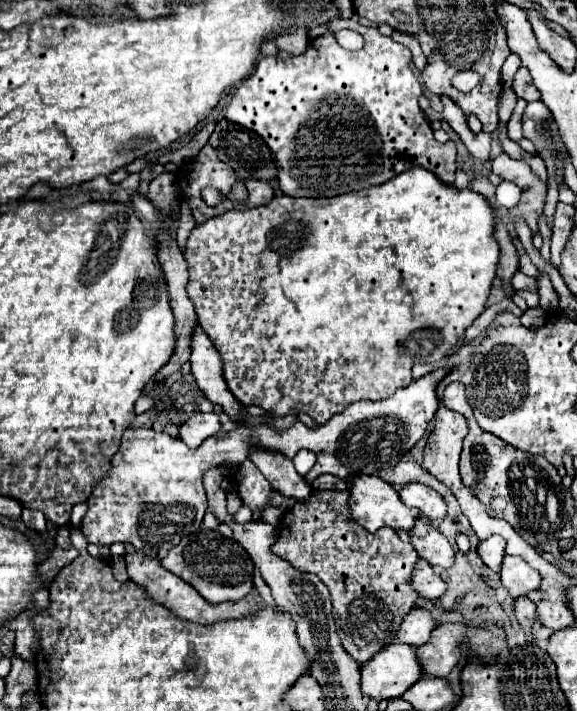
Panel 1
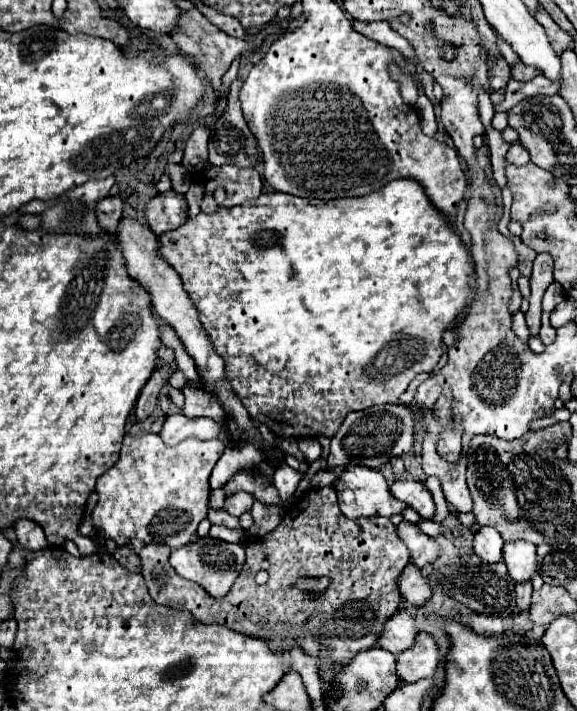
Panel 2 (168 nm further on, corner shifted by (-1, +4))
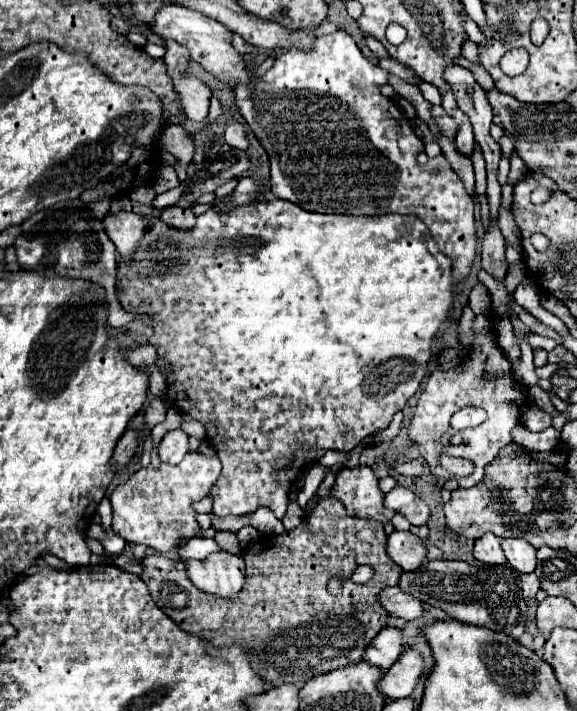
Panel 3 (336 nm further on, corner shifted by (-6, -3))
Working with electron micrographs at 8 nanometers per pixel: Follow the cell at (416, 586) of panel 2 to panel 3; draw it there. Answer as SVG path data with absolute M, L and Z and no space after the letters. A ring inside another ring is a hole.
M398 585L386 587L386 589L380 593L380 601L382 601L382 607L388 609L390 615L402 617L402 619L406 619L406 621L418 619L418 617L422 617L422 613L424 613L422 601L414 599L410 593L402 591Z

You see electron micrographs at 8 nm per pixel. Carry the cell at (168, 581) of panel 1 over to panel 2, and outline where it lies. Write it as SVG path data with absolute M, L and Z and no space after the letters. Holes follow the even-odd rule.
M333 486L311 488L305 498L285 510L281 524L273 532L263 538L249 538L245 542L245 552L247 560L243 564L243 570L229 594L223 598L213 598L199 584L181 578L169 564L171 550L161 544L143 546L143 550L139 552L143 562L141 574L145 578L149 594L155 598L157 604L165 604L175 610L189 610L203 624L221 624L245 636L261 638L269 644L269 648L273 648L273 652L287 652L291 650L293 642L305 654L329 656L337 664L345 664L359 652L373 648L385 628L385 622L397 612L397 606L401 604L401 594L397 592L397 576L409 564L409 552L397 536L395 526L389 522L389 518L383 516L357 520L345 518L337 506L337 494ZM259 570L265 570L269 574L269 580L263 586L255 584L255 574ZM321 576L329 578L329 586L317 596L305 594L295 586L301 578Z

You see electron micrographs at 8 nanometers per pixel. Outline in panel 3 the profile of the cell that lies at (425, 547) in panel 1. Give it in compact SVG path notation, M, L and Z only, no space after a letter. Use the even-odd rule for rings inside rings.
M394 531L388 537L386 551L404 571L418 569L418 565L422 565L428 555L424 541L416 535L412 535L410 531Z

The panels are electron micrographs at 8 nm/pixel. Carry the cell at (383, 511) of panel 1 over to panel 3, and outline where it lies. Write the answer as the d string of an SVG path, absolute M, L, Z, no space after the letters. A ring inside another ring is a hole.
M366 465L340 469L336 473L332 495L344 503L348 515L352 517L388 523L396 515L392 509L384 507L384 493L378 487L378 479Z

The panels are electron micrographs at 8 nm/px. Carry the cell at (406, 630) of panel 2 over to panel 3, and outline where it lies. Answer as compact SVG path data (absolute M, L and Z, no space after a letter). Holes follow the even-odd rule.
M386 627L382 629L382 633L378 633L378 637L374 637L374 641L370 643L370 649L366 649L364 661L386 671L398 661L398 657L404 651L406 651L406 645L402 639L402 631L396 627Z

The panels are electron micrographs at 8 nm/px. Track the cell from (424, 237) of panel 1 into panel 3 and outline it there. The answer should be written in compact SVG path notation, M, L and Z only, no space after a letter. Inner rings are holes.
M284 199L254 201L228 211L226 221L200 221L190 231L178 231L162 221L156 221L146 229L138 253L130 259L120 257L118 265L122 265L122 269L118 269L118 285L124 289L124 293L118 295L120 303L128 311L148 313L154 319L154 335L150 345L154 345L158 355L164 357L174 369L174 385L178 391L174 407L190 413L206 427L208 443L216 449L216 455L222 461L222 473L210 491L214 497L212 513L218 517L246 515L256 511L260 505L266 505L278 519L282 519L286 513L288 493L298 475L308 469L308 463L320 459L328 449L350 451L360 443L360 439L378 429L386 429L394 413L406 405L406 401L424 381L432 361L432 341L438 329L448 321L448 315L454 307L454 275L450 257L438 249L438 243L430 235L430 229L424 221L414 215L398 213L374 217L340 213L324 215L304 211L296 203Z

